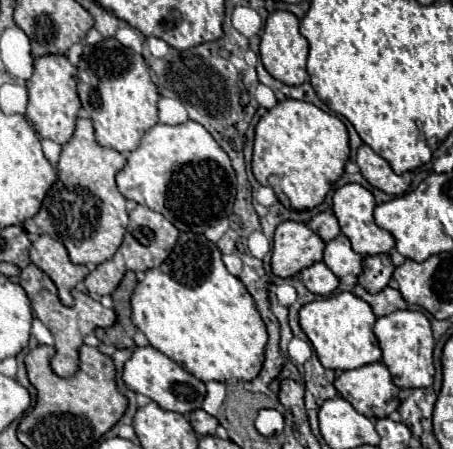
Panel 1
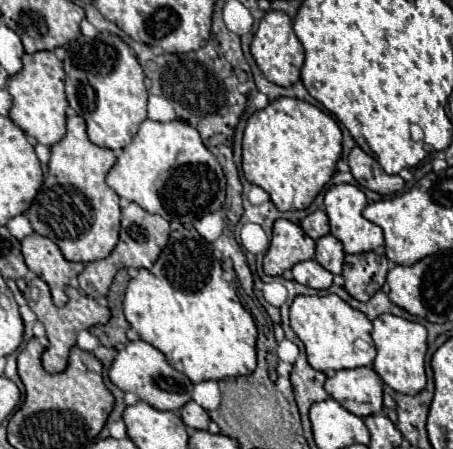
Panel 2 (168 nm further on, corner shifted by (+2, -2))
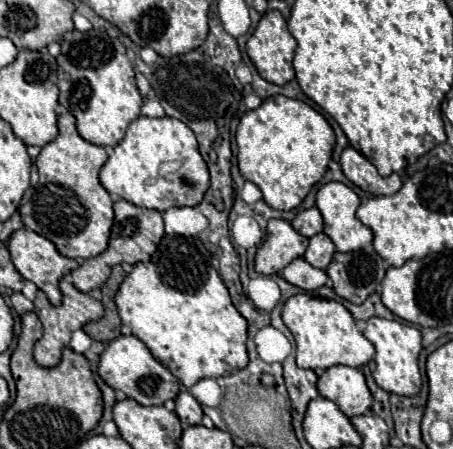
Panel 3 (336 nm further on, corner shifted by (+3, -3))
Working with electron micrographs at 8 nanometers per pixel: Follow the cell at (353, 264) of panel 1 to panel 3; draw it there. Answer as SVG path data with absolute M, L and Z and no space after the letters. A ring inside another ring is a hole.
M318 233L318 235L310 237L308 249L306 249L306 253L304 253L304 259L306 259L312 267L316 267L316 269L326 269L328 263L330 263L330 259L332 259L332 255L334 255L334 251L336 251L336 247L334 247L334 243L328 239L328 235Z

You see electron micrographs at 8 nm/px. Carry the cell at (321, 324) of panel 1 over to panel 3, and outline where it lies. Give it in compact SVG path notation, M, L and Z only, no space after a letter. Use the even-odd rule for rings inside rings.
M308 293L290 297L282 307L282 321L296 341L296 365L302 369L328 369L332 365L362 367L374 357L372 343L360 333L350 311L338 303Z

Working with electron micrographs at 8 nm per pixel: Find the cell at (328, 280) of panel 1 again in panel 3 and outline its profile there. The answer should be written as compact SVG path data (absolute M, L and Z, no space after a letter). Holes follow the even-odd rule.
M294 259L292 263L288 263L282 269L282 277L288 283L292 283L292 285L304 289L304 291L314 291L314 289L322 287L326 283L326 279L328 279L326 271L312 267L304 259Z

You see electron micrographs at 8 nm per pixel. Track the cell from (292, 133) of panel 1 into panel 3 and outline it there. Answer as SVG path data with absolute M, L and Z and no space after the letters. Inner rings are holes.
M272 95L262 101L262 105L254 111L246 111L236 129L236 145L238 145L238 169L244 179L258 185L264 195L264 201L272 209L290 211L296 209L304 197L310 193L312 185L322 179L328 169L328 161L332 157L336 137L328 121L308 103L296 101L284 95Z

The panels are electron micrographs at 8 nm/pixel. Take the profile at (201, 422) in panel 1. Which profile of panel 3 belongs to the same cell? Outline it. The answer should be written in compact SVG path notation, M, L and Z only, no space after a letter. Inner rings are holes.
M188 391L178 393L174 401L176 401L176 415L184 425L200 425L202 423L202 407Z

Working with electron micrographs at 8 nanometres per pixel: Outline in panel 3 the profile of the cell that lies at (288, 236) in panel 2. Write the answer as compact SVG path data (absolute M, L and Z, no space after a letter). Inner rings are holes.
M270 219L266 227L266 239L258 247L254 257L254 269L264 275L282 271L290 261L304 255L308 239L292 229L284 219Z

